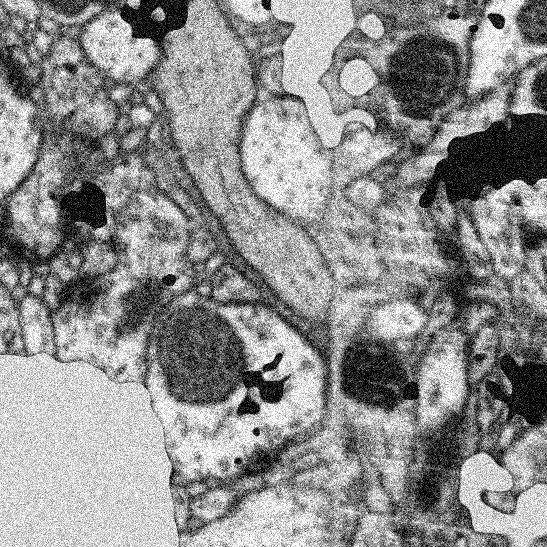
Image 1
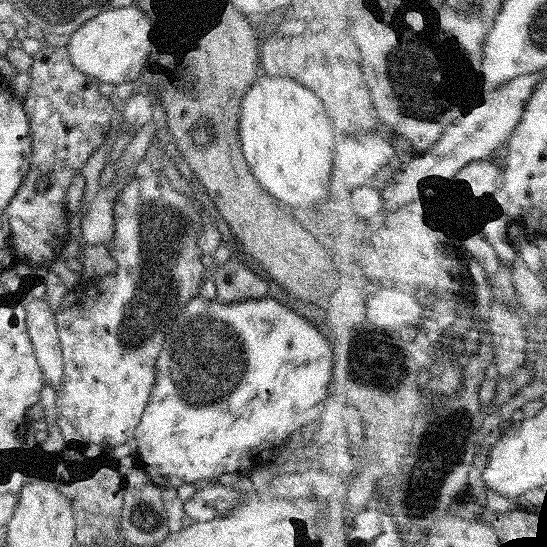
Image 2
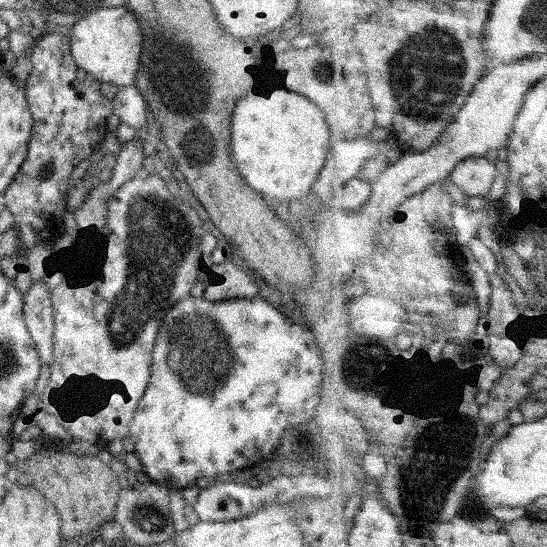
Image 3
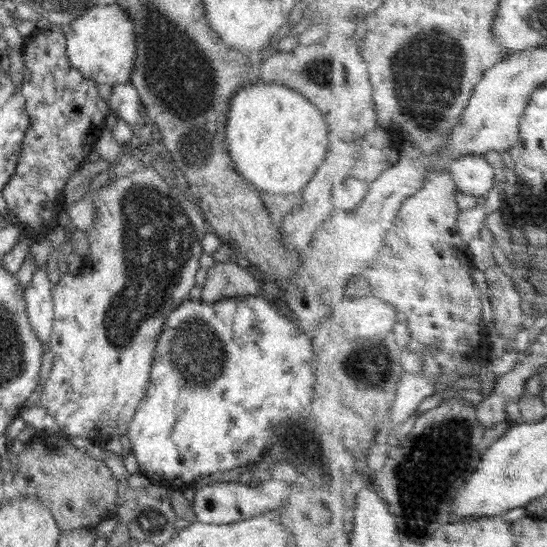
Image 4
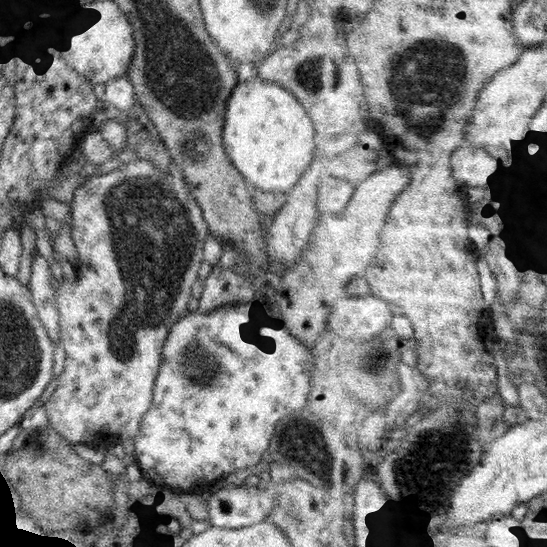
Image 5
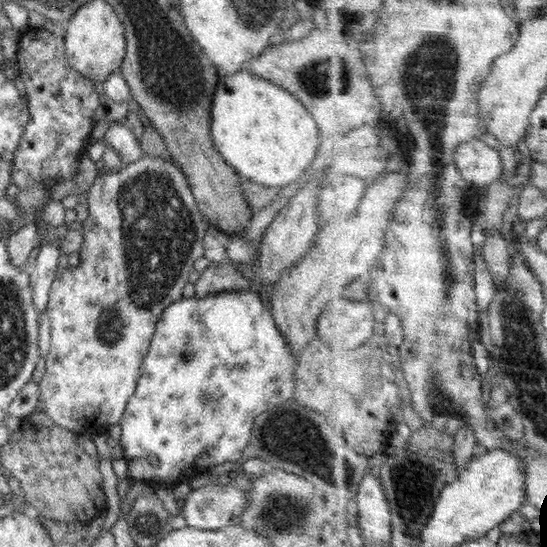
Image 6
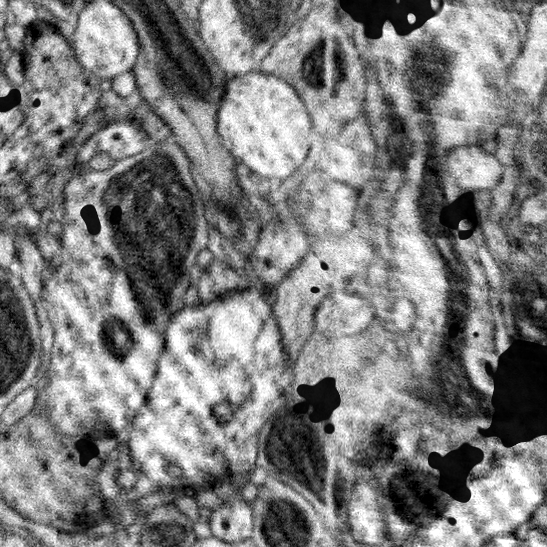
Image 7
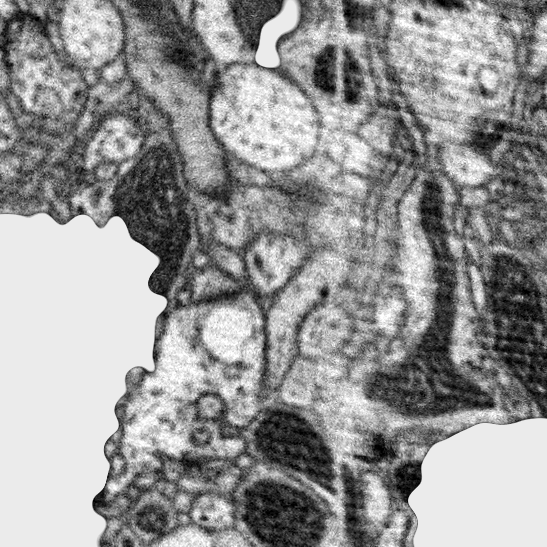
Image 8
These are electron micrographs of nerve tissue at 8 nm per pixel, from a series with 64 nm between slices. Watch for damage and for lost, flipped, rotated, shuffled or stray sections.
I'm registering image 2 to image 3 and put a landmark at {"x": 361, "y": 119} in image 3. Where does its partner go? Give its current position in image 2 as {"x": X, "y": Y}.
{"x": 361, "y": 117}

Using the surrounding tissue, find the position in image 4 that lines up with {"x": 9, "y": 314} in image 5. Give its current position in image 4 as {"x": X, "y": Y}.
{"x": 1, "y": 305}

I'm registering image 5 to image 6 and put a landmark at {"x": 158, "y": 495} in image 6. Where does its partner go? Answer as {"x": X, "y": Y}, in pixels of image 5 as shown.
{"x": 179, "y": 499}

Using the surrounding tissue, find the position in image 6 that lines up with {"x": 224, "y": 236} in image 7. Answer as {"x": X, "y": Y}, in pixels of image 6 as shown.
{"x": 220, "y": 245}

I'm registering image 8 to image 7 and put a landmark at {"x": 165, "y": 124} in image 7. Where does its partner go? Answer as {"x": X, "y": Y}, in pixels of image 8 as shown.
{"x": 159, "y": 121}

